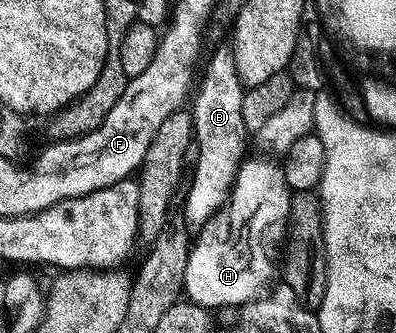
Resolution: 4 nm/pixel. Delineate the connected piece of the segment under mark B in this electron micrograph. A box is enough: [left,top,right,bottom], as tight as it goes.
[184,47,246,226]

